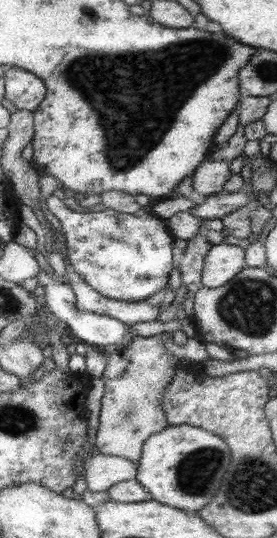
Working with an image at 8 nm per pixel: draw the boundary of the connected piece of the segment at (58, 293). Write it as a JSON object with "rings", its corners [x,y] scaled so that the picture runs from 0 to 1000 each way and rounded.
{"rings":[[[152,500],[130,506],[126,515],[137,530],[159,537],[155,554],[159,563],[166,563],[162,574],[177,578],[206,597],[217,597],[227,610],[253,612],[267,626],[282,626],[289,634],[314,638],[321,647],[368,641],[401,651],[426,649],[466,639],[466,634],[484,626],[455,621],[462,606],[437,597],[404,593],[390,587],[282,578],[271,569],[264,541],[253,537],[245,526],[235,528],[231,524],[188,519],[188,513],[159,507]]]}

